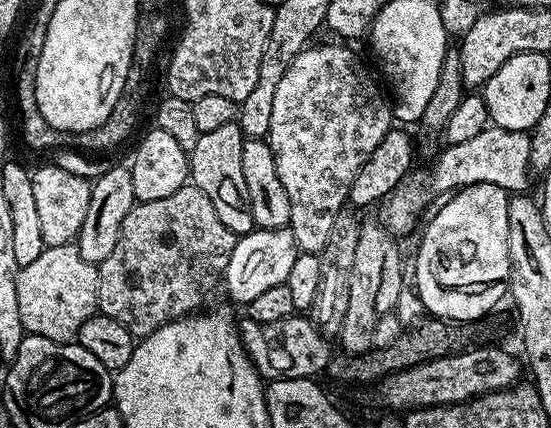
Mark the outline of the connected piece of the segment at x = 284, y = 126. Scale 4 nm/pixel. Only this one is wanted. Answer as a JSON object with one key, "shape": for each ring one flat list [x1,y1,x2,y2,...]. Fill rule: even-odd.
{"shape":[[337,43,341,45,317,45,314,44,312,47,303,50,298,57,291,63,291,67,287,67,287,75,283,75,283,79,279,79,279,87,275,87,275,100,273,105,271,106,271,127,269,128,269,136,267,138,269,146,271,147,271,151,275,155,275,171,279,171,279,180,283,182,283,191,287,191,287,199,291,203,291,219,289,220,289,224,287,228,295,235,295,243,297,244,298,250,302,253,315,253,320,255,323,251,323,247,327,247,327,238,331,236,331,227,335,227,335,215,339,215,342,209,346,208,348,199,349,199,349,189,353,186,353,180,355,179,355,175,359,175,359,171,363,167,363,163,367,163,367,159,371,159,371,151,375,151,375,147,379,147,379,142,383,140,383,135,387,135,391,126,394,124,395,118,393,116,393,111,391,108,390,98,387,96,385,98,385,93,381,90,382,82,378,80,376,81,373,78,373,73,368,69,367,66,364,65,363,62,360,61,359,58,356,57,355,54,352,53,351,50,348,49,348,44,345,43]]}

